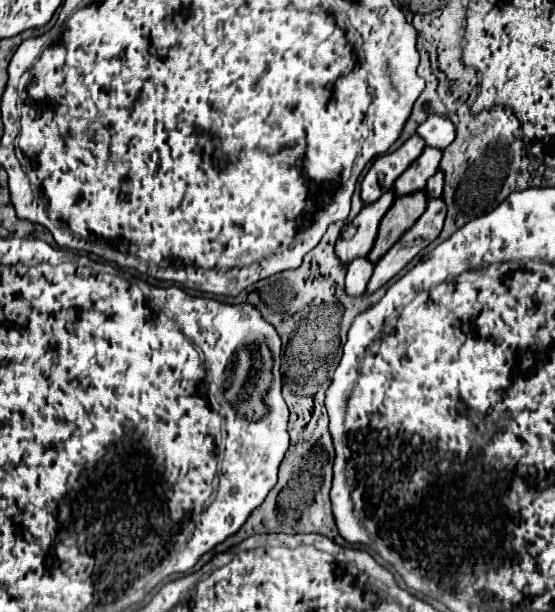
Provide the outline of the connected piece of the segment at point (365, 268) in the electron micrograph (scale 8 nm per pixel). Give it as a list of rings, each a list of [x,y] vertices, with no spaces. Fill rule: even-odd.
[[[360,257],[360,259],[352,261],[352,265],[348,265],[346,279],[344,279],[344,291],[348,297],[364,295],[366,283],[372,275],[372,269],[374,269],[374,265],[366,257]]]

